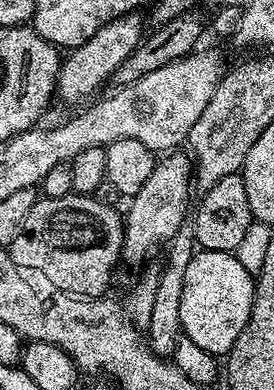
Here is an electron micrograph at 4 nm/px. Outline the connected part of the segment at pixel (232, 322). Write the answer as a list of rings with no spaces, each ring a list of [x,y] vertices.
[[[197,250],[182,281],[180,330],[183,338],[194,341],[206,353],[227,356],[234,341],[238,341],[238,333],[246,329],[255,292],[254,276],[242,269],[233,252]]]

